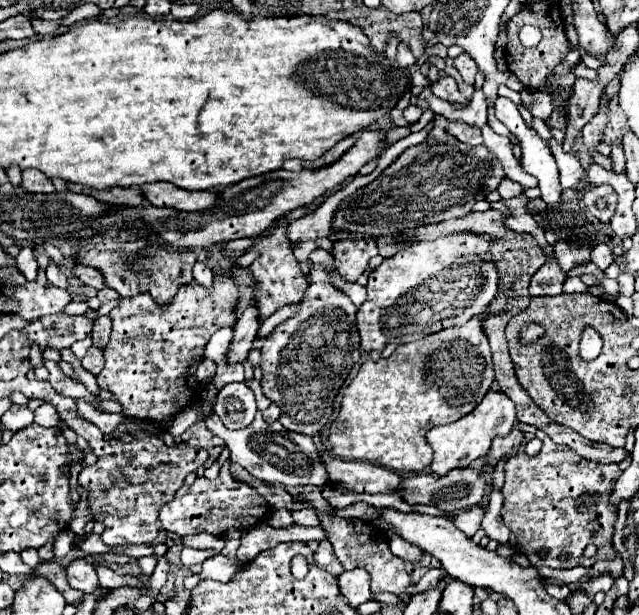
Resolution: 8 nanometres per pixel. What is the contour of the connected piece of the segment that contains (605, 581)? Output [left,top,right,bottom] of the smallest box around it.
[580,573,614,597]

